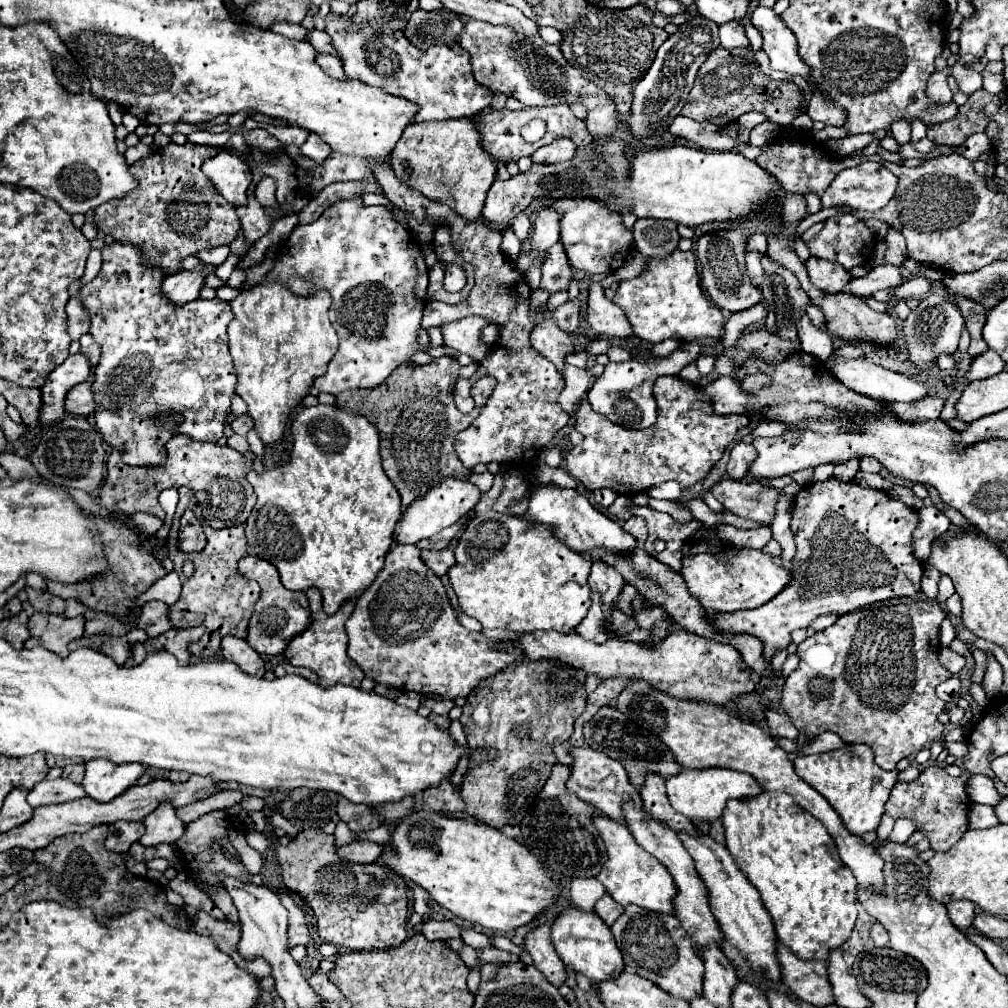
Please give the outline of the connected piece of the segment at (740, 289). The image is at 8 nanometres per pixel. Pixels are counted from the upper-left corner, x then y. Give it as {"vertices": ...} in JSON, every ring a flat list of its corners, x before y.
{"vertices":[[739,230,701,236,697,240,695,252,703,266,703,286,719,308,725,308,727,312,739,312,761,302,761,290,753,286,745,274,745,238]]}

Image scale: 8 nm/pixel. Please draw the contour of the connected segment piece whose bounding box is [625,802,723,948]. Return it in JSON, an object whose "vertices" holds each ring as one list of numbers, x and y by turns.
{"vertices":[[627,802,625,804,625,820,627,820,627,826,631,830,631,834,635,836,635,840,643,846,643,850,647,850,649,854,653,854,673,876,675,884,677,884,677,898,675,898,675,916,679,918,683,930,691,936,691,940,699,946,715,946,715,948,721,948,721,942,723,942,723,932,709,908,709,894,707,894,707,888,703,884,703,880,699,878,697,870,695,870,695,864,693,864,693,858,689,856,689,852,685,850,685,846,681,844,681,840,677,838,677,834,667,828,663,822,657,822,651,818,649,812,645,810,639,810,633,806,633,802]]}

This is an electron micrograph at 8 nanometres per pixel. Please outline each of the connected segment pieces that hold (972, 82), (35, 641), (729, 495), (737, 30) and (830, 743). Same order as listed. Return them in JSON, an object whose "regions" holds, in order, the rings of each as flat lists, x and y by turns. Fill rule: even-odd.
{"regions":[[[959,62,953,66,951,74,953,74,953,78,957,80,959,90,961,90,963,94,967,94,967,96,973,94,975,90,979,90,979,88,983,86,981,74,979,74,977,70,973,70,973,68,963,68]],[[35,612,29,618,31,638,25,642,25,648,43,646,57,656,65,658,69,654,67,644,75,638,83,636,83,618,63,618,59,616,43,616]],[[727,478,711,486,711,494,725,506,727,512,771,524,775,516,775,502,781,492,769,488,765,482,737,482]],[[741,22,719,26,719,36,721,36,723,48,747,48,749,46,747,34,745,34,745,28]],[[823,732,819,734,811,744,805,744,799,750,799,756,809,756,809,754,819,754,819,752,829,752,829,750,837,750,843,748,843,740,833,734,833,732]]]}

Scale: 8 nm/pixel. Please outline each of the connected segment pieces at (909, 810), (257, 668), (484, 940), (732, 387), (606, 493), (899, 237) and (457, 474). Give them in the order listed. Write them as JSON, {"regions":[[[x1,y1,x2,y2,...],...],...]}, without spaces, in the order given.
{"regions":[[[939,766,925,768,917,780,905,784,897,782,891,790,891,796,885,804,885,814,891,818,909,818,915,822,917,830,923,832,929,842,931,850,945,852,951,848,967,830,967,810,969,810,969,796,965,792,965,782,961,778,949,776]],[[225,636,221,642,221,654,227,662,237,664,249,676,261,678,265,674,263,658,247,644,247,640,241,640,235,636]],[[463,928,461,930,461,940,473,948,485,948,485,946,491,946,491,940,489,936,485,936,483,932,477,932,475,928]],[[721,376,719,380,715,380,709,386,701,388,703,392,711,394,715,398,715,414,745,414,745,402,747,402,747,394,741,392,741,388,735,384,735,380,731,376]],[[609,488,595,490,595,492,593,492,593,496,595,496,595,502,597,502,599,506,603,506,603,508,607,508,609,504,613,504,613,502,615,502,615,498,617,498,617,494,615,494,613,490,609,490]],[[889,230,887,236,885,236,885,242,887,242,887,250,885,250,885,256,883,260,893,264,893,266,903,266,905,258,907,258,907,250,905,250,905,238,899,230]],[[441,356,431,364,411,366,401,364,383,384,369,390,349,390,337,394,337,406,341,410,363,414,369,422,375,424,381,436,381,458,383,470,387,478,395,484,401,494,403,510,417,496,425,494,433,488,441,478,465,478,471,474,469,468,463,468,461,460,453,450,455,436,467,428,485,406,491,394,483,394,481,400,475,400,475,410,471,414,463,414,455,408,453,396,449,392,449,384,453,384,459,376,459,364,455,358]]]}

